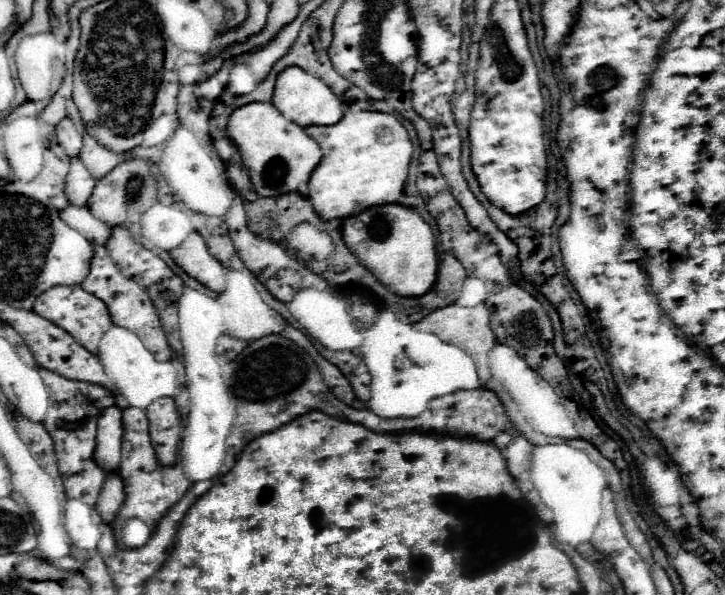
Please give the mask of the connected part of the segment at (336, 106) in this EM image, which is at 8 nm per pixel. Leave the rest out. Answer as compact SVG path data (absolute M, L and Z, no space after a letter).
M286 67L278 77L274 85L272 105L290 121L298 123L300 127L308 125L334 125L344 115L346 105L322 83L318 77L302 71L300 67Z

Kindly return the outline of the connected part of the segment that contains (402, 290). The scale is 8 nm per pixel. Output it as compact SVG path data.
M388 203L368 207L366 211L344 219L342 239L358 261L396 295L420 297L436 281L438 257L430 225L410 207Z

